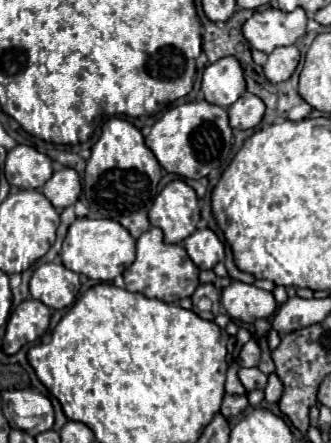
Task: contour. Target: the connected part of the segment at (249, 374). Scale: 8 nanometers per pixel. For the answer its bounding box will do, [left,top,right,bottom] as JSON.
[239,368,267,392]

